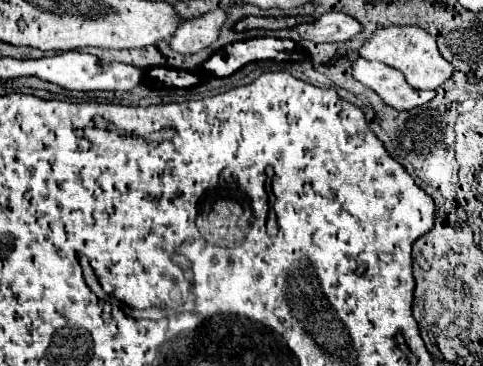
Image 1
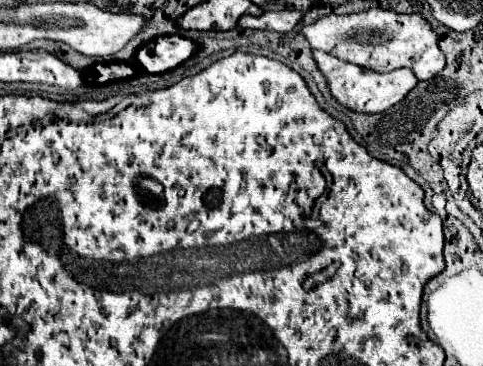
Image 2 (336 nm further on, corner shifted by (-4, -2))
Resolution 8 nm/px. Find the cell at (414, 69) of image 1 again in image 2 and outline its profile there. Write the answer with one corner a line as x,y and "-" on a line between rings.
371,7
349,15
327,15
317,23
303,27
303,33
313,49
327,51
343,61
373,69
393,71
409,67
419,81
437,77
445,69
445,55
437,45
437,35
419,15
401,15
383,7

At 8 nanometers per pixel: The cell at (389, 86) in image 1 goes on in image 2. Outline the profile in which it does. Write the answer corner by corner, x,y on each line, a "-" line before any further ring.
313,51
313,57
321,69
321,73
325,75
329,89
333,93
333,97
359,113
383,113
387,109
391,109
395,103
403,101
407,97
407,93
419,83
413,71
407,69
395,69
395,71
387,71
387,73
373,73
369,69
363,69
355,63
347,63
337,59
335,55
327,55
323,51

